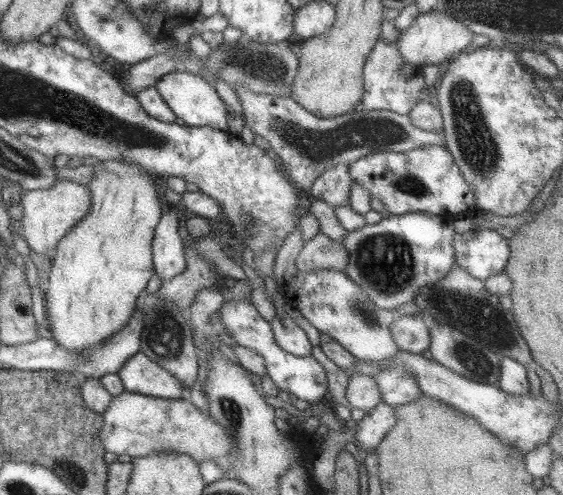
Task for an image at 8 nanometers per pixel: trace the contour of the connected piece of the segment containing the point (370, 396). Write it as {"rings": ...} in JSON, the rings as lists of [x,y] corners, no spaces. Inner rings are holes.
{"rings":[[[350,376],[345,395],[350,409],[360,408],[364,413],[381,401],[378,385],[371,376]]]}

